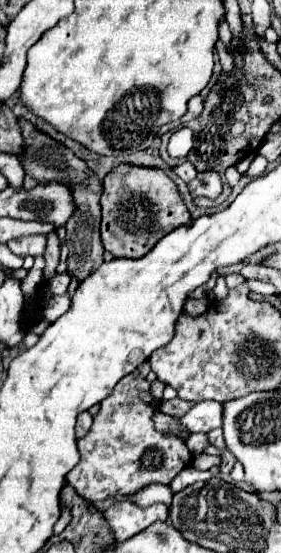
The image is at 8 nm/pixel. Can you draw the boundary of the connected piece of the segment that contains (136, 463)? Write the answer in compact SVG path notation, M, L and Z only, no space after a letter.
M145 361L145 363L141 363L141 367L137 367L137 371L123 377L115 385L113 393L99 403L101 409L93 417L93 425L87 431L87 435L77 441L77 449L79 449L81 459L67 473L65 481L87 501L101 501L101 499L109 499L109 497L117 497L117 495L133 495L151 483L169 485L175 479L175 475L191 463L191 453L183 441L179 441L175 435L165 437L153 429L151 417L155 413L159 413L159 401L151 397L149 381L145 379L149 371L151 371L149 363Z

